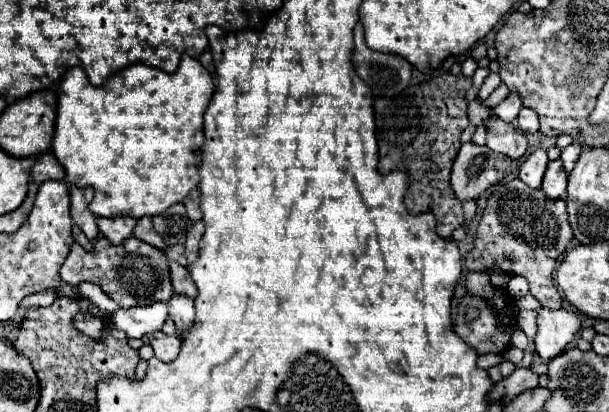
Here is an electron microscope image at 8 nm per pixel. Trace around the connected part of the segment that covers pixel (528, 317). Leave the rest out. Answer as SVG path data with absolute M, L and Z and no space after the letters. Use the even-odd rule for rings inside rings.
M520 310L518 312L518 328L528 336L536 336L536 310Z

